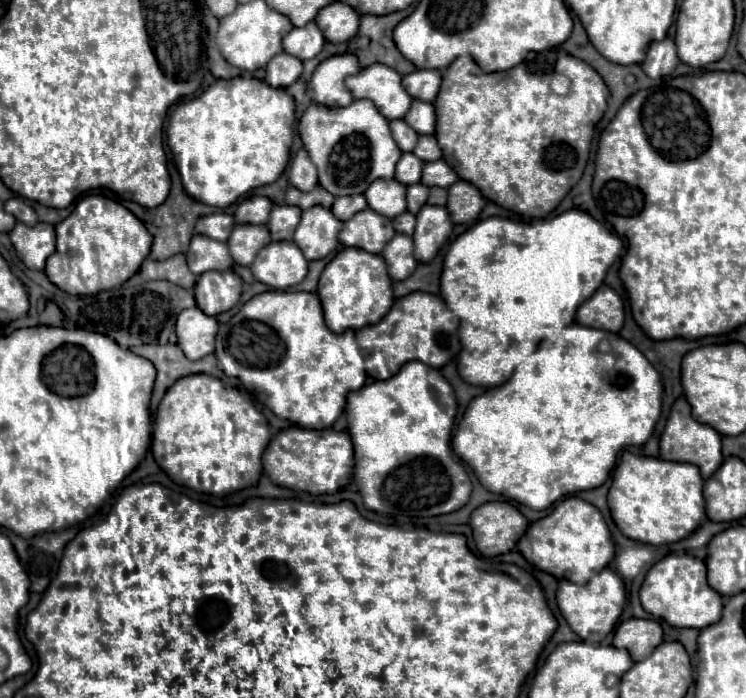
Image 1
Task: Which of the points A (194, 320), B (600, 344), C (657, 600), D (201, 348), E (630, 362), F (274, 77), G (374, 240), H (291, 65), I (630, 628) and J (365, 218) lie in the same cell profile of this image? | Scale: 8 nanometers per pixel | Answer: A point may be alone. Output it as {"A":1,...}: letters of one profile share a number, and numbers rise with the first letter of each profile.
{"A":1,"B":2,"C":3,"D":1,"E":2,"F":4,"G":5,"H":4,"I":6,"J":5}

